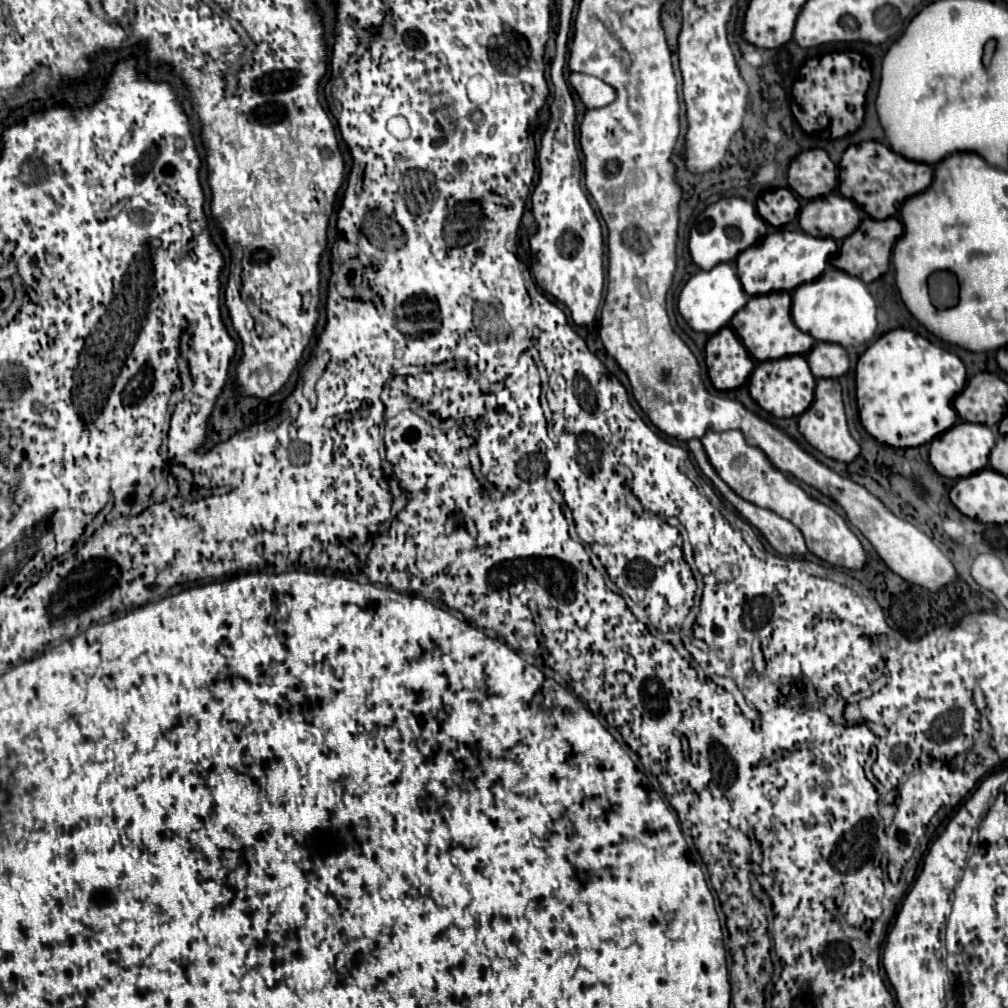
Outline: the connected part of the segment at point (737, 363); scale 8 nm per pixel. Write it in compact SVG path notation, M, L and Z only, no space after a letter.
M728 326L716 332L706 344L708 376L718 390L740 388L754 370L754 360Z

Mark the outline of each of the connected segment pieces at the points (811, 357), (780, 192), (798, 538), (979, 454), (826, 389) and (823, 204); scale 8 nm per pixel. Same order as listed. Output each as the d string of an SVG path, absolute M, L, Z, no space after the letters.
M816 342L806 358L816 378L840 378L850 368L848 354L840 344Z
M772 188L760 196L756 206L760 216L768 224L772 224L774 228L780 228L788 224L792 218L796 218L800 210L800 200L792 194L790 188Z
M690 440L688 442L688 446L690 446L690 452L694 454L694 458L696 458L696 462L698 462L698 466L700 466L700 470L714 482L714 486L720 490L720 494L740 512L740 516L742 518L746 518L754 528L758 528L760 532L762 532L762 536L770 542L770 546L776 550L776 552L780 552L780 554L786 554L786 556L800 556L800 554L806 554L806 544L804 544L804 538L802 538L802 532L792 524L792 522L788 522L788 520L784 520L784 518L780 518L778 514L774 514L772 510L766 510L766 508L760 508L760 506L754 506L754 504L750 504L750 502L746 502L746 500L742 500L738 494L734 494L730 488L728 488L728 484L718 476L718 472L714 470L714 466L710 464L710 460L708 460L708 456L706 456L706 452L704 452L704 446L702 446L702 442L700 440Z
M962 422L962 424L952 426L950 430L946 430L944 434L940 434L938 438L932 440L930 462L932 462L934 470L944 478L950 478L950 480L966 478L966 476L980 472L988 466L988 454L990 454L992 446L994 446L994 434L988 426Z
M818 380L814 404L800 416L800 432L816 450L820 450L822 454L826 454L832 460L854 462L858 458L860 446L850 436L850 430L846 424L846 412L844 412L844 404L842 404L842 388L840 388L838 380Z
M828 194L824 198L810 200L800 210L800 226L806 234L818 238L844 240L860 224L860 212L856 204L840 194Z

